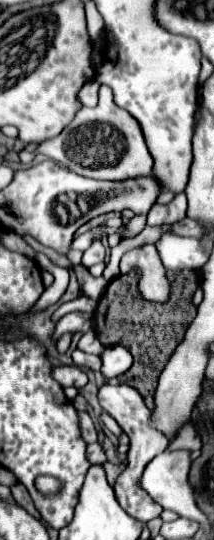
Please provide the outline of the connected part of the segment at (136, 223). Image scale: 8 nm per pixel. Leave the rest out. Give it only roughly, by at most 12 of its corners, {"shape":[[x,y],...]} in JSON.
{"shape":[[135,215],[127,223],[125,237],[137,235],[145,227],[147,215]]}

